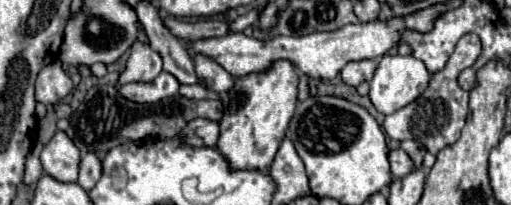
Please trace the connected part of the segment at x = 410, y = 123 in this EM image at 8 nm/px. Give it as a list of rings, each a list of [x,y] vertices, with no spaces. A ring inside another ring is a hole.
[[[468,35],[462,37],[456,45],[454,55],[450,56],[446,69],[432,75],[428,89],[414,103],[394,111],[392,115],[388,115],[384,119],[382,127],[384,127],[386,135],[396,141],[414,139],[434,155],[440,149],[444,149],[446,145],[452,145],[460,137],[460,131],[468,117],[468,93],[464,89],[460,89],[456,77],[462,69],[472,67],[476,63],[476,59],[480,57],[480,53],[482,53],[480,41],[474,41],[474,37],[468,37]]]

